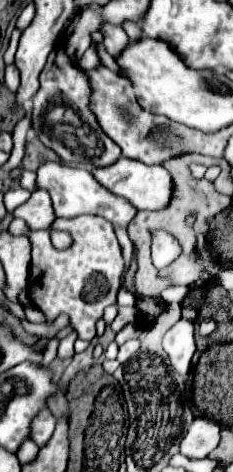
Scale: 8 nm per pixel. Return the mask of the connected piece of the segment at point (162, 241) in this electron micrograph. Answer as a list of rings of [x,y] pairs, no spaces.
[[[155,231],[153,243],[151,243],[151,253],[153,253],[153,265],[157,269],[163,269],[177,259],[181,249],[179,249],[177,239],[173,239],[173,235],[163,233],[163,231]]]

